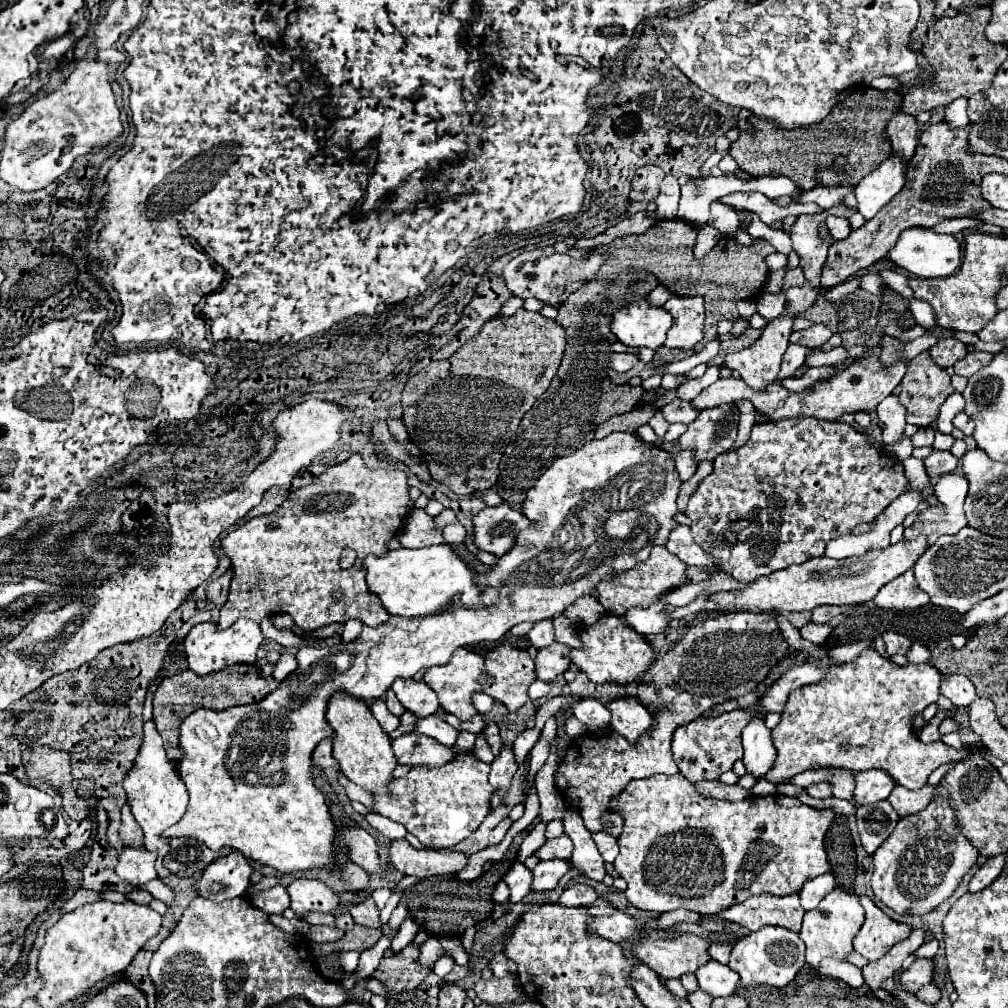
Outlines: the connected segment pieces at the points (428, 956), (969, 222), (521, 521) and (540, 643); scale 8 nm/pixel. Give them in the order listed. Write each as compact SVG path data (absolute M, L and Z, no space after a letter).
M430 937L422 947L420 947L420 955L418 955L418 963L422 967L434 967L434 963L442 957L452 957L450 951L446 951L440 941L436 937Z
M953 218L947 219L937 223L931 229L936 231L937 233L950 233L956 234L966 229L972 229L976 226L983 225L982 221L978 221L977 219L972 218Z
M508 503L496 507L484 507L478 515L472 517L472 541L480 551L488 551L496 557L502 557L506 549L514 545L516 533L530 527L530 521L516 509L510 509Z
M546 619L546 621L540 621L534 625L534 629L528 633L528 639L534 647L546 647L546 645L552 645L554 643L554 631L552 631L552 621Z

